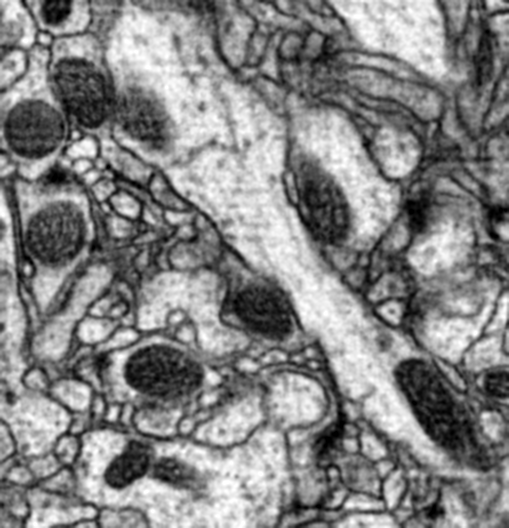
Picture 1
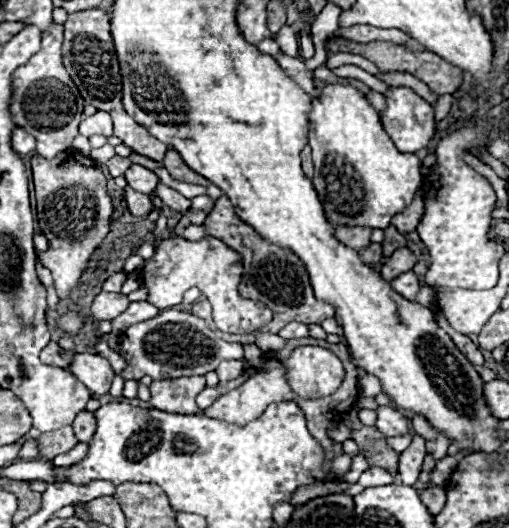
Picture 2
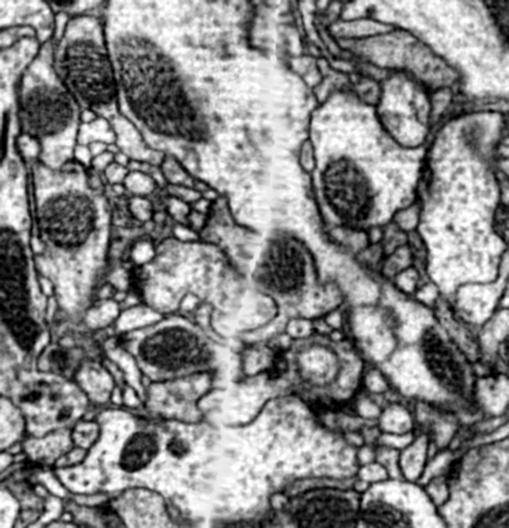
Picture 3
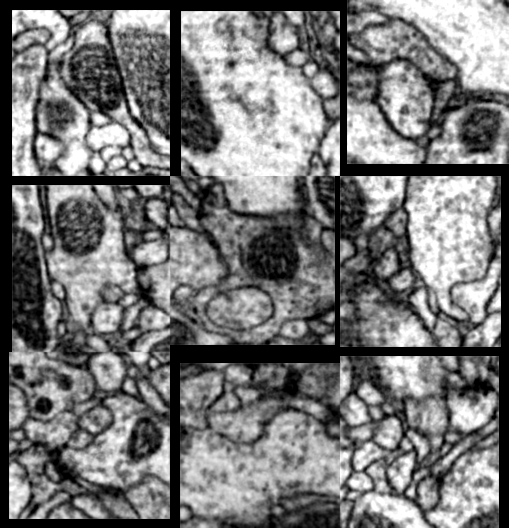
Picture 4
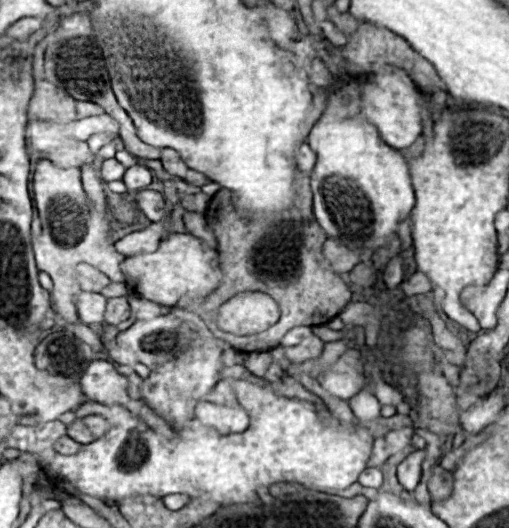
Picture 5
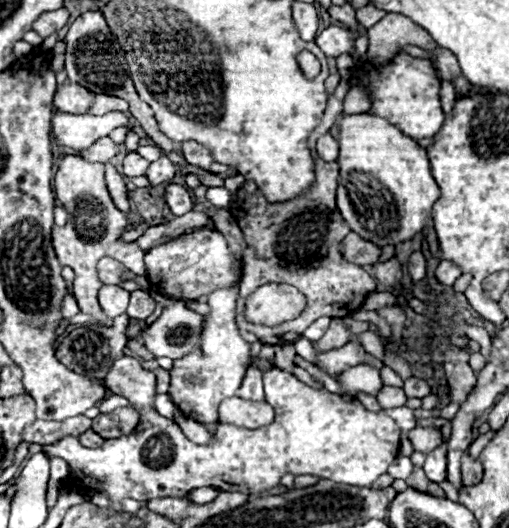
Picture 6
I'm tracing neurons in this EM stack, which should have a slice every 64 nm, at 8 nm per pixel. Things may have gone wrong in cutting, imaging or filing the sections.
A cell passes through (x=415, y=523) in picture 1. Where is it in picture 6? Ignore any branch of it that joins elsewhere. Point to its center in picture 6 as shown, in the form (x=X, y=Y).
(x=473, y=469)

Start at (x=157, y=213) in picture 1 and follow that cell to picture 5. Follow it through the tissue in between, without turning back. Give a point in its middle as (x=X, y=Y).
(x=195, y=223)

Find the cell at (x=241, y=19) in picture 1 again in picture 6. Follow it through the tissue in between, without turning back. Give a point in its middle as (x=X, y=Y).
(x=306, y=19)

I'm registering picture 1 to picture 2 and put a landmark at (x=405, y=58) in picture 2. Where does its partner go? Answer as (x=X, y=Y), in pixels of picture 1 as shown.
(x=390, y=85)

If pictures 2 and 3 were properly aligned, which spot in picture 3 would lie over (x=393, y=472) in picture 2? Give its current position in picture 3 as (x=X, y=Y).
(x=394, y=466)

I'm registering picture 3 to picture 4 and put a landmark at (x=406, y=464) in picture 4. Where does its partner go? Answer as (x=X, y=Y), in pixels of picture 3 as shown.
(x=418, y=454)

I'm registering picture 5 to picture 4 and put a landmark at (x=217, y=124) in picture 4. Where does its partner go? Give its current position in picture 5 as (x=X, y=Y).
(x=206, y=114)

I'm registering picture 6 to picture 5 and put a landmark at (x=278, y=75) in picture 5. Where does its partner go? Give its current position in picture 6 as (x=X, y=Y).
(x=300, y=67)

